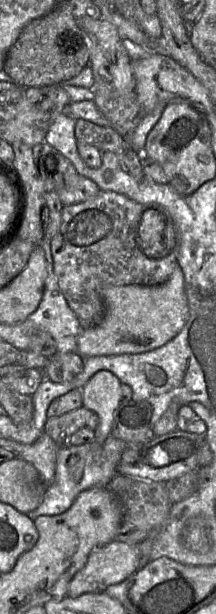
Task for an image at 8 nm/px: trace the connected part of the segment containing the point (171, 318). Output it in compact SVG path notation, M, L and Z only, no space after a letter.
M178 264L163 284L107 286L102 297L106 306L103 320L94 327L83 328L77 340L77 352L82 358L154 350L175 337L189 317L184 275Z

